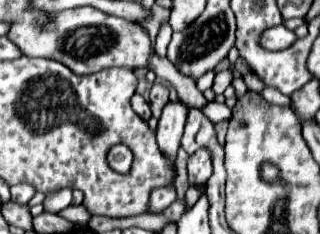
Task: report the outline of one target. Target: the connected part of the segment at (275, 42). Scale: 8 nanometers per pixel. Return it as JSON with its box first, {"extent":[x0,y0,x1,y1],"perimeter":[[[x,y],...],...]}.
{"extent":[262,25,298,51],"perimeter":[[[284,25],[272,27],[270,31],[264,31],[262,35],[262,47],[270,49],[270,51],[280,51],[280,49],[288,49],[298,37],[294,35],[294,31],[286,29]]]}

